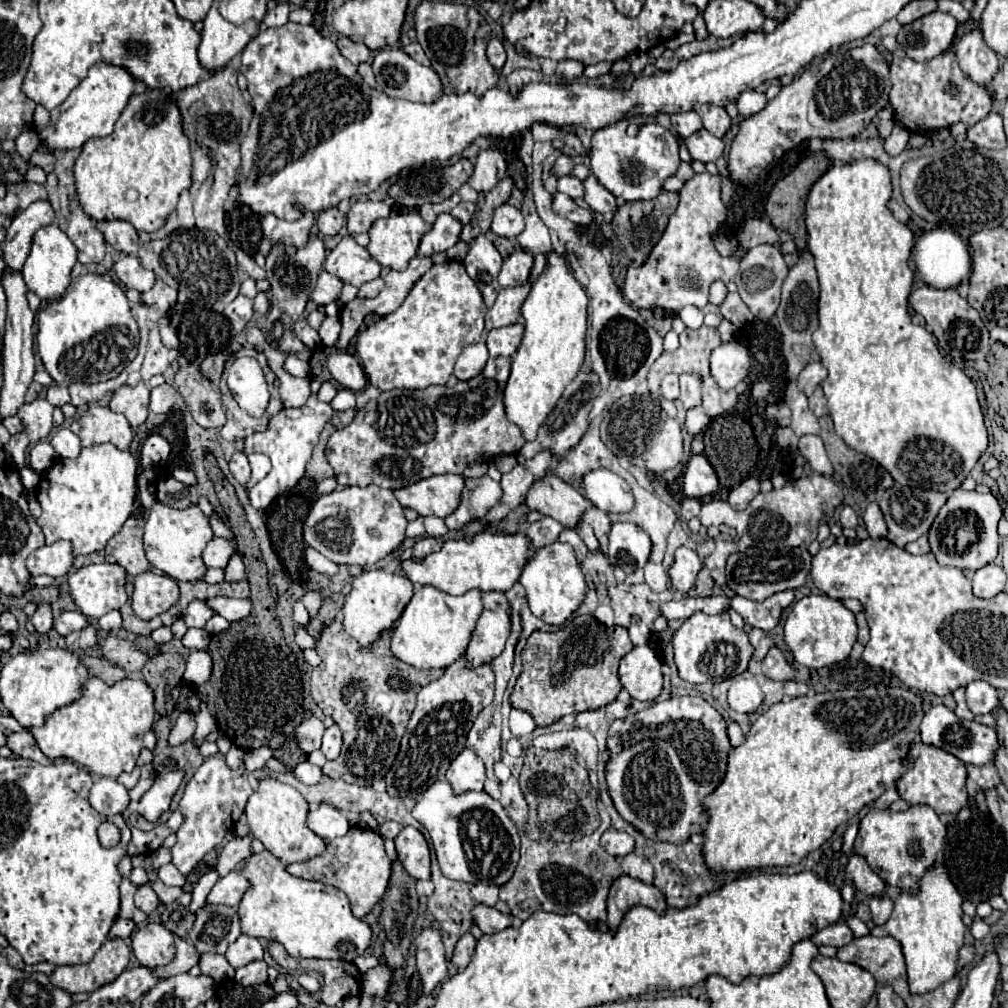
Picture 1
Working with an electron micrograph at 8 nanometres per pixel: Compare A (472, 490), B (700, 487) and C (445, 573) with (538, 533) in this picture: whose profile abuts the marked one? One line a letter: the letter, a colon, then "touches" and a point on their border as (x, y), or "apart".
A: apart
B: apart
C: touches (528, 539)

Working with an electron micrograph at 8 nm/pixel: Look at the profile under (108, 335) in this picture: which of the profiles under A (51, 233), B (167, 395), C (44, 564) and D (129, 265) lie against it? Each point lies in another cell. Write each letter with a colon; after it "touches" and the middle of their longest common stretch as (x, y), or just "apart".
A: touches (64, 292)
B: apart
C: apart
D: touches (119, 283)

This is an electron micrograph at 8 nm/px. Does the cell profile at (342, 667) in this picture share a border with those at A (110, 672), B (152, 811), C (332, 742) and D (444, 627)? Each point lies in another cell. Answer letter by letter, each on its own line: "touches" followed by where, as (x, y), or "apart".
A: apart
B: apart
C: touches (342, 742)
D: touches (405, 662)

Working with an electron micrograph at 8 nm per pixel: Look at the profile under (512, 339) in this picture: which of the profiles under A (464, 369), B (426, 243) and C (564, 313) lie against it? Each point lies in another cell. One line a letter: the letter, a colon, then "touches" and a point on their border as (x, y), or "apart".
A: touches (486, 347)
B: apart
C: touches (522, 336)

